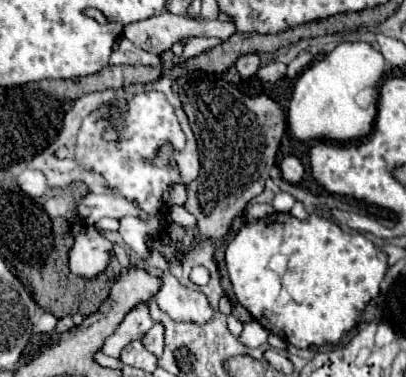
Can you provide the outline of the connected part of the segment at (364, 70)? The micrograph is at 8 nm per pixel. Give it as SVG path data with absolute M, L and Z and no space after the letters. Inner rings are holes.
M369 42L339 44L323 60L307 68L295 84L287 114L291 134L299 140L361 138L361 134L369 134L369 126L377 112L377 90L383 72L385 58ZM363 94L369 94L369 102L361 102Z

